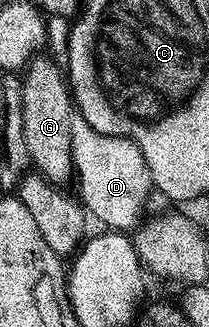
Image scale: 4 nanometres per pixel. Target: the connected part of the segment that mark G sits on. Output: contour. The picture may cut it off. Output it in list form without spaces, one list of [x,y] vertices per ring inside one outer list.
[[[35,57],[26,64],[22,79],[22,112],[24,113],[24,141],[28,145],[30,162],[39,174],[52,183],[66,185],[75,178],[72,157],[72,121],[76,117],[74,100],[70,94],[63,68],[50,59]]]

